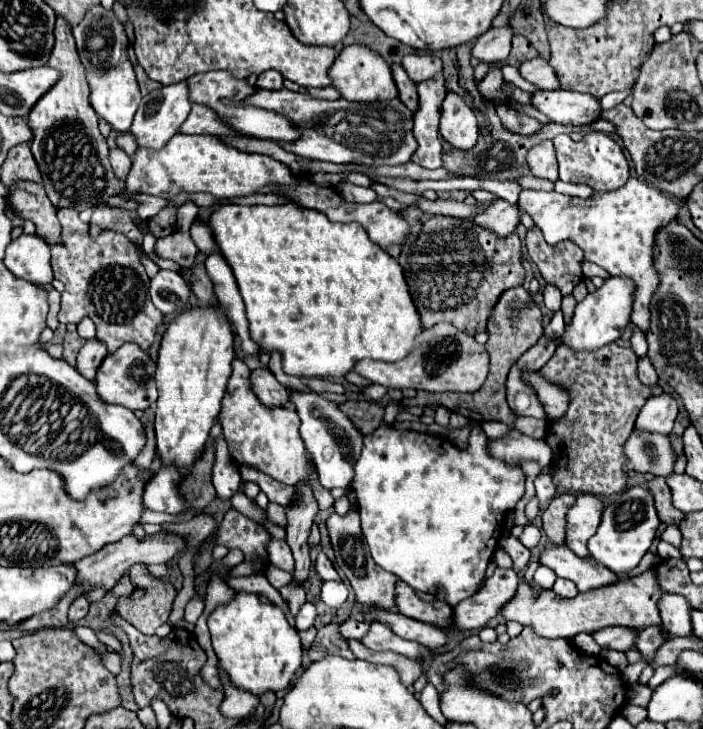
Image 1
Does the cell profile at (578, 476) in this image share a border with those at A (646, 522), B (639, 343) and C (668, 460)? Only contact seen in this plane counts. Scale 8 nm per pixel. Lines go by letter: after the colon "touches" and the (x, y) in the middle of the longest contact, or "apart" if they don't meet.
A: touches (618, 492)
B: touches (634, 352)
C: touches (623, 449)

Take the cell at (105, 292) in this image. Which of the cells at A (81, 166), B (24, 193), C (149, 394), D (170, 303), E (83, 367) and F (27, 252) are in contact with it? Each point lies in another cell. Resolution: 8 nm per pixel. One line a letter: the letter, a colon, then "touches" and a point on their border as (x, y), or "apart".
A: touches (69, 207)
B: touches (60, 230)
C: touches (129, 342)
D: touches (151, 300)
E: touches (102, 343)
F: touches (49, 262)

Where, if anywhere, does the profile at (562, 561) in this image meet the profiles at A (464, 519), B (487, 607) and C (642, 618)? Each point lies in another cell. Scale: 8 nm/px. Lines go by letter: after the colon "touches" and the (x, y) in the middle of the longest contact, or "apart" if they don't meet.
A: apart
B: apart
C: touches (599, 587)

